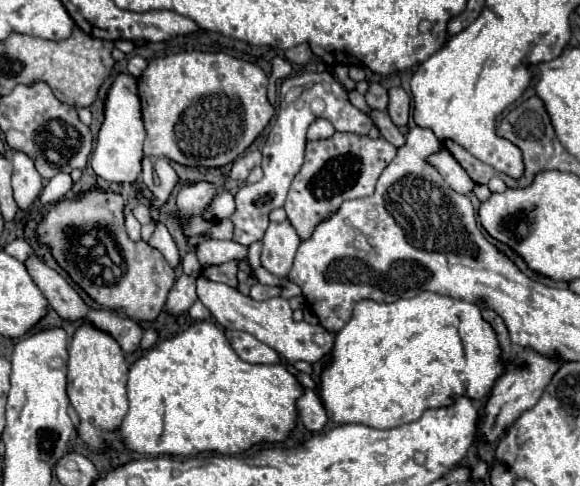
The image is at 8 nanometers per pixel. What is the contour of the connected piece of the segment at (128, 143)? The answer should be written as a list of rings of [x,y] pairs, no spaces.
[[[129,73],[117,75],[117,79],[113,81],[107,93],[105,121],[101,125],[97,147],[91,157],[91,165],[95,173],[107,181],[133,183],[141,171],[143,141],[145,141],[145,127],[143,127],[139,97],[137,97],[137,81]]]

